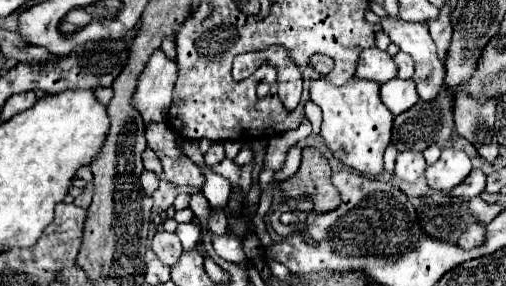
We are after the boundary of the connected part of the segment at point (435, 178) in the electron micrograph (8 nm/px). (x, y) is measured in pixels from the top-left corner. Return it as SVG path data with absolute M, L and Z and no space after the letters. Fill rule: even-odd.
M443 148L441 158L425 168L425 178L433 190L453 190L473 170L469 156L459 148Z

